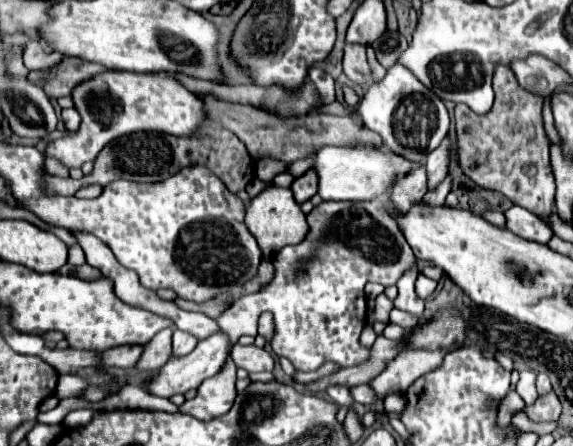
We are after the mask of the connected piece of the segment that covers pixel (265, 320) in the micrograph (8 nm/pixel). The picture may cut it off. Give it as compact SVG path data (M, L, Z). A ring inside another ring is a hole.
M260 316L260 322L258 322L258 334L266 338L266 342L272 340L274 336L274 318L272 316Z

